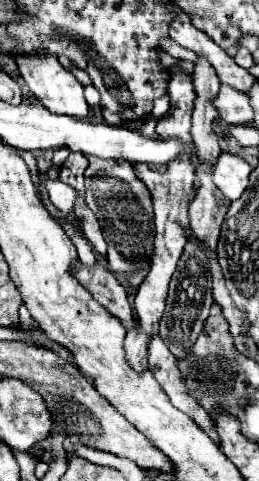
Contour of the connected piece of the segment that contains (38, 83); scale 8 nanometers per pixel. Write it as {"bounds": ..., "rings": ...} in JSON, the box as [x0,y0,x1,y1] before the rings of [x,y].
{"bounds":[16,53,94,121],"rings":[[[34,53],[30,57],[16,57],[16,63],[18,63],[18,69],[20,69],[28,89],[34,93],[34,97],[46,109],[50,109],[56,115],[70,115],[70,117],[76,117],[76,119],[82,119],[82,121],[92,121],[94,119],[92,109],[84,99],[84,87],[80,85],[80,81],[70,71],[66,71],[58,63],[58,59],[54,55]]]}

